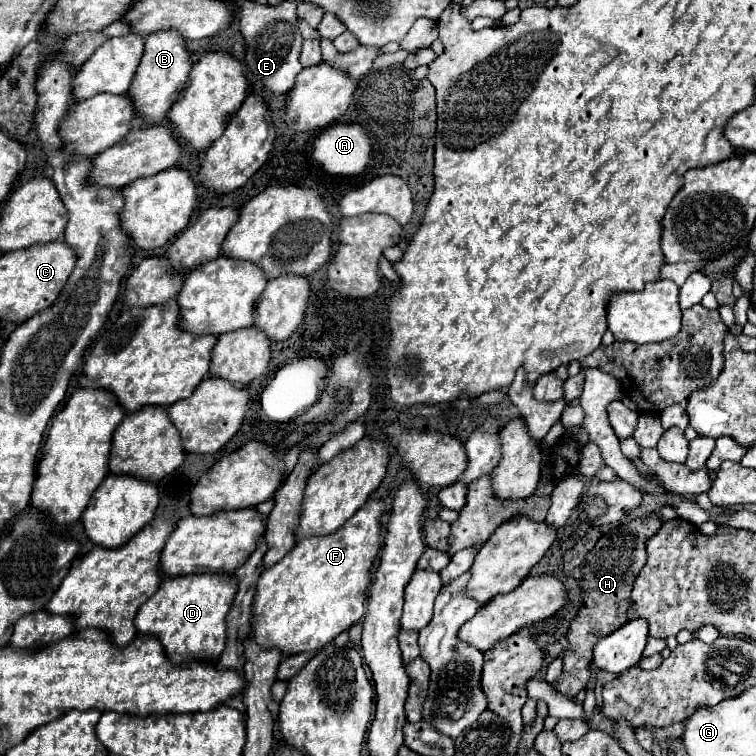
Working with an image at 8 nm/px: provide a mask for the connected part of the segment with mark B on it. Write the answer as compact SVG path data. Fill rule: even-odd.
M154 32L146 38L144 56L128 90L128 98L136 114L146 124L160 124L166 118L168 108L172 108L172 104L180 98L180 92L184 90L190 68L190 52L186 50L184 38L178 32Z

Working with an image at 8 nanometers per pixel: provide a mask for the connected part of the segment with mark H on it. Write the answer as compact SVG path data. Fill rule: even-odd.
M650 512L644 518L618 524L608 534L604 534L596 542L594 550L588 554L586 566L582 568L584 592L586 592L584 606L580 608L578 616L570 624L570 632L568 632L570 648L564 656L564 670L560 678L552 684L556 692L574 698L580 690L584 690L590 678L592 648L600 638L612 634L614 630L618 630L622 624L628 622L626 610L630 606L630 590L638 572L646 564L646 542L660 530L662 524L664 520L656 512Z

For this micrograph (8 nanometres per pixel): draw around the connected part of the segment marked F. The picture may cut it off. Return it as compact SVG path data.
M370 498L334 536L316 536L298 540L298 544L280 562L262 572L254 594L254 640L260 648L276 648L286 654L316 652L332 642L340 632L356 624L366 612L370 568L380 550L380 518L384 514L384 502Z

